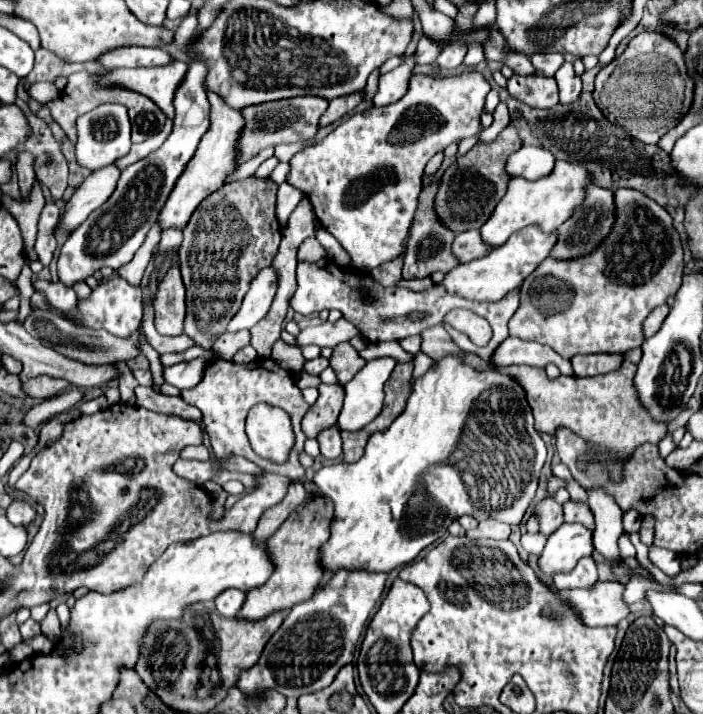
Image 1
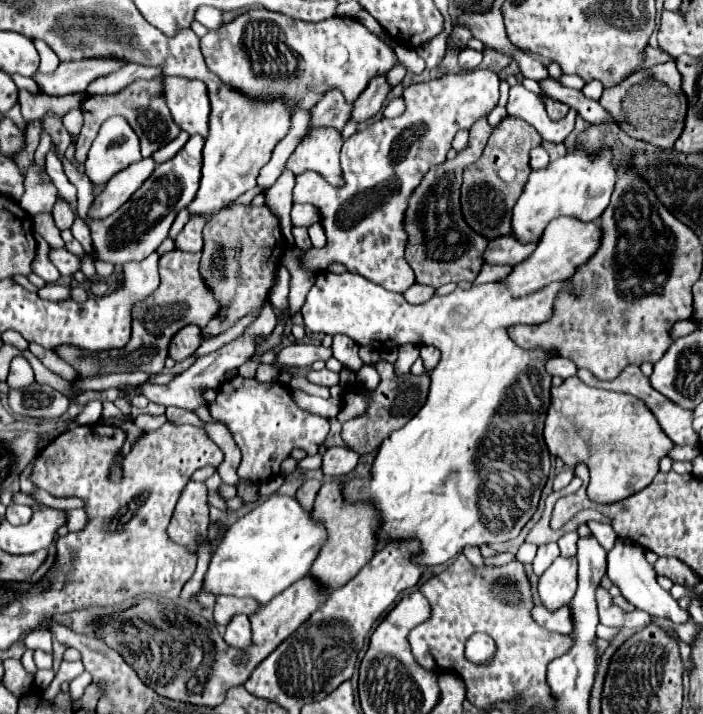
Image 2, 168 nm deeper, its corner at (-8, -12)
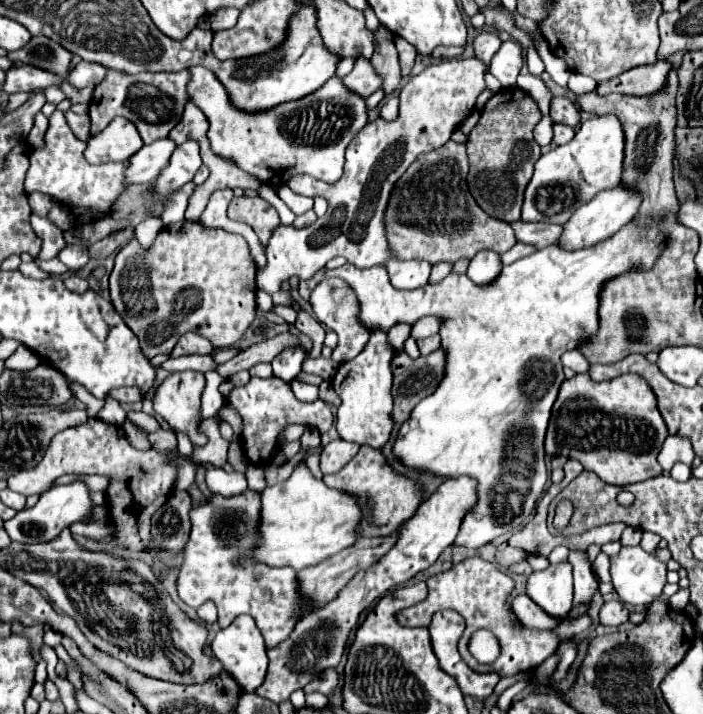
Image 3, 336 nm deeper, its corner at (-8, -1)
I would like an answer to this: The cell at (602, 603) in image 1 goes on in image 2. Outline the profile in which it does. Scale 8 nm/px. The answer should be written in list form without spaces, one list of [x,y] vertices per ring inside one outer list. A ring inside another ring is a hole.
[[[535,602],[533,610],[531,610],[531,618],[539,626],[549,630],[549,632],[559,632],[559,634],[569,634],[571,632],[571,612],[569,612],[569,606],[551,614],[551,612],[547,612],[547,608],[543,608],[543,604]]]

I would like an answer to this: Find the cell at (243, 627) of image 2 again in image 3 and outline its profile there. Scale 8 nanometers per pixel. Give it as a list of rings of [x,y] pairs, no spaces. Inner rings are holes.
[[[247,615],[237,617],[227,629],[221,629],[211,643],[211,651],[223,663],[225,671],[233,675],[233,679],[241,685],[245,693],[253,693],[263,683],[265,671],[267,671],[267,653],[265,653],[263,637],[251,617]]]

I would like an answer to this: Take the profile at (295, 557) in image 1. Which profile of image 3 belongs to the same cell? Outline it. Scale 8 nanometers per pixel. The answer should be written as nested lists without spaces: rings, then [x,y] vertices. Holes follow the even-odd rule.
[[[361,445],[357,457],[351,459],[339,473],[325,475],[323,483],[331,489],[339,489],[357,497],[363,511],[363,517],[355,529],[357,537],[389,537],[399,529],[403,521],[407,521],[415,513],[421,503],[421,493],[415,483],[393,473],[393,469],[385,463],[381,451],[371,449],[369,445]]]

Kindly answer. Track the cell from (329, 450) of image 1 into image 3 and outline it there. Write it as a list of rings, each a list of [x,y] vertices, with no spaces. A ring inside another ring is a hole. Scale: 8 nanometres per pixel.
[[[335,439],[327,443],[321,452],[321,471],[323,475],[337,473],[343,465],[347,465],[359,451],[359,445],[347,443],[343,439]]]

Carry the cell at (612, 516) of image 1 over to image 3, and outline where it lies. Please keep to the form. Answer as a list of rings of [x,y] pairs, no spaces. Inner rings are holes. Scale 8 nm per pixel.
[[[621,547],[621,551],[611,557],[613,587],[630,613],[642,612],[651,601],[663,595],[663,587],[667,583],[665,575],[667,575],[667,565],[655,553],[647,553],[641,547]]]

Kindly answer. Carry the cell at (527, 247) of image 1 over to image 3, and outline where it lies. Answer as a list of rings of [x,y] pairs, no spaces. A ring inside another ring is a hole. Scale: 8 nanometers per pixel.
[[[617,185],[611,191],[597,193],[591,201],[579,205],[579,209],[563,225],[563,233],[559,235],[557,245],[561,249],[583,249],[587,245],[597,245],[599,241],[615,235],[623,225],[627,225],[635,217],[637,209],[639,209],[639,203],[641,203],[639,193],[635,193],[631,189],[625,189],[623,185]]]

